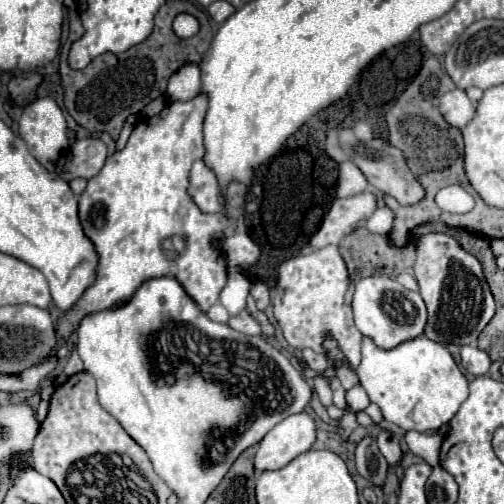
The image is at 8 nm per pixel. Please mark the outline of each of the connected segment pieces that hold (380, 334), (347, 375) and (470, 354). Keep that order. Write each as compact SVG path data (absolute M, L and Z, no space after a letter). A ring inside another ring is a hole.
M361 278L353 294L353 314L355 326L367 338L371 338L379 348L391 350L407 340L423 336L427 324L427 308L417 292L405 290L399 282L391 278Z
M345 364L339 366L339 368L335 368L335 372L337 372L337 378L339 378L339 382L343 384L345 390L351 388L351 386L355 386L355 384L359 382L359 380L357 380L357 374L355 374L353 370L349 370Z
M463 346L461 348L461 362L465 366L467 372L471 372L473 376L483 376L489 372L491 368L491 358L487 356L487 352L479 350L477 346Z

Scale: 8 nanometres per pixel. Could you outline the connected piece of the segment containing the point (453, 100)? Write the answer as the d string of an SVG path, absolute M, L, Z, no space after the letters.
M455 88L441 98L439 110L441 110L445 122L459 130L463 130L475 116L475 104L467 98L465 90L461 90L461 88Z

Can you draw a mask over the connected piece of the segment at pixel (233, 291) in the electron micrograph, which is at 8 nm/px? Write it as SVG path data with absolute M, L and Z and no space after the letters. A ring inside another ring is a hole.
M241 268L229 270L227 284L225 284L225 288L223 288L221 296L219 296L219 302L229 310L231 316L239 314L245 308L247 294L249 294L249 286L251 286L251 282L241 272Z

